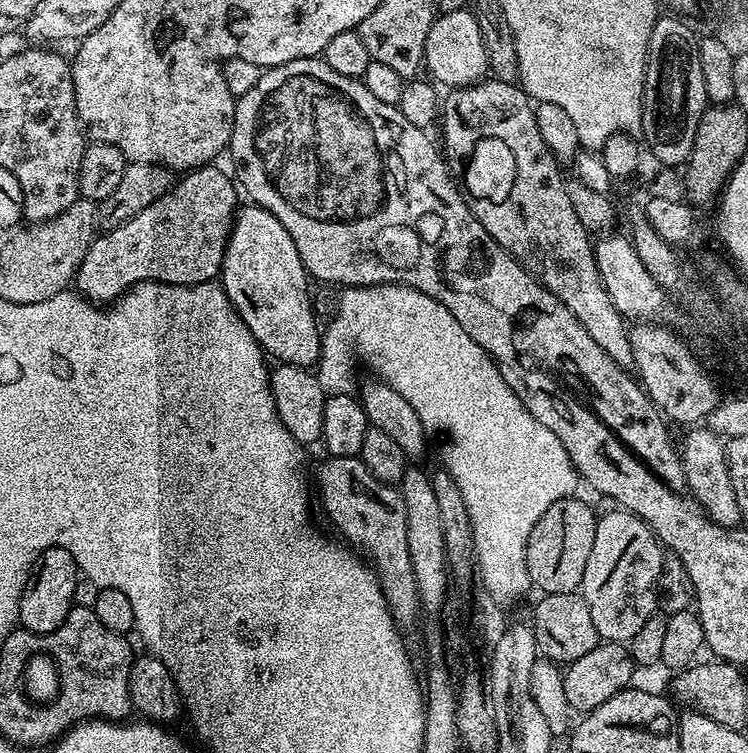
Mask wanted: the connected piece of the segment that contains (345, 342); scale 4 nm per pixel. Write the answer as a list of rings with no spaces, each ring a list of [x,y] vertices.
[[[371,284],[365,288],[345,287],[341,292],[344,293],[336,300],[336,313],[333,314],[328,328],[326,324],[322,332],[322,365],[324,364],[322,376],[325,393],[349,394],[357,387],[357,352],[376,371],[373,373],[379,379],[389,384],[394,390],[398,390],[398,394],[402,394],[402,398],[406,398],[406,402],[410,402],[410,406],[414,406],[418,418],[422,418],[425,432],[429,437],[434,438],[435,443],[436,440],[440,443],[440,456],[444,459],[443,467],[452,475],[454,482],[458,482],[458,490],[462,490],[462,502],[466,502],[466,514],[470,514],[472,532],[480,532],[480,548],[488,548],[488,552],[500,552],[500,560],[523,560],[526,562],[526,546],[538,518],[542,518],[542,514],[546,514],[546,510],[554,502],[567,500],[577,495],[578,473],[572,465],[570,454],[566,454],[566,446],[562,446],[562,442],[558,442],[558,434],[554,434],[554,430],[542,426],[542,422],[538,422],[538,418],[534,418],[534,414],[530,414],[530,410],[526,410],[526,406],[522,406],[518,394],[514,394],[514,390],[510,390],[510,386],[506,386],[506,378],[502,378],[496,361],[488,355],[486,350],[482,350],[482,346],[478,346],[478,342],[474,342],[474,338],[470,338],[470,334],[466,334],[466,330],[462,330],[462,326],[458,326],[458,318],[454,318],[454,314],[450,314],[450,310],[446,310],[446,306],[442,306],[442,302],[434,302],[434,298],[414,290],[408,284]]]

